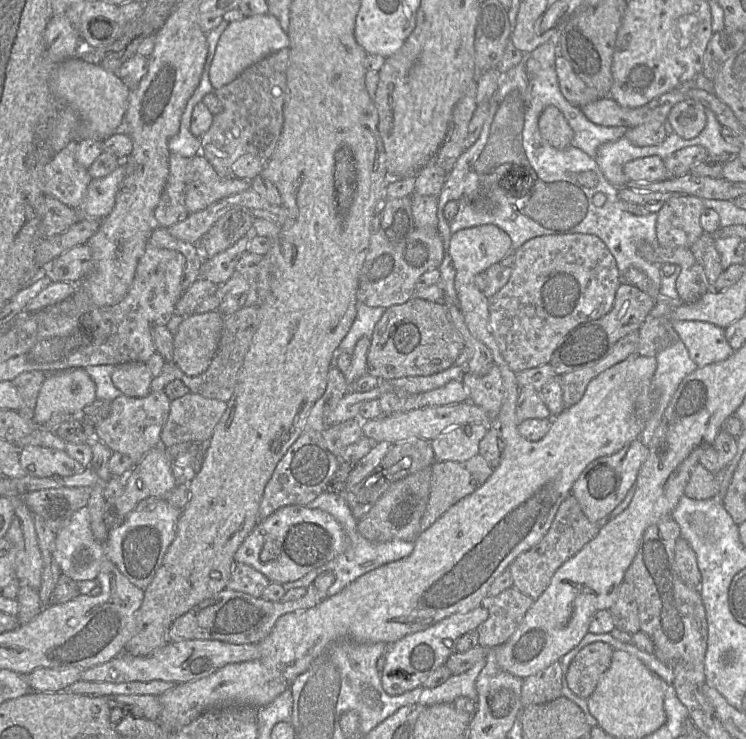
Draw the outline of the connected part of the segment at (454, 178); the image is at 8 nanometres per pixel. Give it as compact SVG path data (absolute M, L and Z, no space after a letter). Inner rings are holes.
M555 40L548 41L544 44L542 44L541 46L537 47L534 51L524 54L523 59L521 60L521 62L517 66L515 66L514 68L509 70L507 73L505 73L503 75L500 75L500 84L499 84L499 87L498 87L496 93L493 95L492 99L490 100L489 114L488 114L488 116L487 116L487 118L484 122L484 125L482 127L479 138L477 139L477 141L472 146L467 148L462 153L462 155L456 161L452 170L449 173L447 173L446 180L444 182L444 185L443 185L442 189L441 189L440 195L438 197L437 215L438 215L438 218L442 217L443 220L446 219L445 216L444 216L445 206L447 205L448 202L450 202L452 200L457 201L459 203L459 210L458 210L459 215L456 214L456 216L450 222L450 228L451 228L450 230L451 230L452 234L455 234L460 230L471 228L471 227L474 227L474 226L479 226L479 225L484 225L484 224L493 224L493 225L496 225L497 227L499 227L500 229L502 229L503 231L505 231L509 235L509 237L511 238L511 241L512 241L512 250L514 250L514 251L516 249L520 248L528 240L530 240L532 238L535 238L535 237L538 237L538 236L562 235L562 234L572 234L572 233L593 234L593 235L596 235L597 237L599 237L605 243L605 245L607 246L607 248L609 249L609 251L611 252L611 254L615 258L617 268L620 272L620 284L622 283L623 274L625 273L625 271L628 268L631 268L631 267L634 267L634 268L637 268L637 269L641 270L642 272L644 272L649 277L649 279L651 280L651 285L649 287L649 292L647 292L647 294L649 294L656 301L656 305L654 306L654 308L650 312L649 317L667 318L667 345L665 347L663 347L662 349L660 349L658 351L657 355L656 355L657 367L656 367L656 371L655 371L653 379L652 379L652 389L654 390L654 392L656 394L658 394L658 402L657 402L657 405L656 405L656 408L655 408L655 411L654 411L653 415L648 420L648 422L646 423L643 431L640 433L640 435L638 437L640 442L648 448L648 445L651 442L651 439L654 435L654 432L655 432L655 430L657 429L657 427L659 426L659 424L661 422L663 413L664 413L665 409L667 408L670 400L672 399L672 397L673 397L676 389L678 388L679 384L681 383L681 381L686 376L688 376L690 373L694 372L696 369L698 369L700 367L698 367L691 360L691 358L689 356L689 353L688 353L688 350L685 347L685 344L682 342L682 340L679 338L677 333L674 331L674 329L672 327L672 322L668 318L672 308L677 306L678 303L680 303L680 302L674 302L669 297L663 297L663 296L661 296L661 294L659 292L660 291L660 286L661 286L661 266L664 265L664 264L651 263L651 262L645 260L644 258L642 258L637 252L637 246L638 246L639 241L646 241L649 244L651 244L653 247L658 247L659 246L657 236L656 236L657 213L649 212L645 216L637 216L637 215L633 215L633 214L623 210L622 208L620 208L620 206L619 206L620 198L618 196L619 188L612 185L606 179L606 177L604 176L604 174L602 173L598 164L595 161L595 157L596 157L596 154L597 154L598 147L600 145L604 144L604 143L612 142L612 141L615 141L615 140L618 140L618 139L624 137L628 128L623 127L623 126L606 127L606 126L600 126L600 125L594 124L590 120L588 120L588 118L583 114L583 112L581 111L581 109L579 107L576 107L576 106L572 105L571 103L569 103L565 99L565 97L563 96L563 94L560 91L558 78L557 78L557 74L556 74L556 69L555 69L555 60L556 60L556 57L557 57L558 54L559 54L559 51L558 51L556 41ZM547 106L554 106L562 112L562 114L565 117L567 123L569 124L570 128L573 131L573 138L572 138L571 143L570 143L571 146L568 146L565 149L556 149L555 147L551 146L546 140L544 140L542 138L542 136L539 132L539 129L538 129L538 119L539 119L540 114L544 110L544 108L546 108ZM586 171L591 171L591 172L594 172L596 174L597 184L594 187L591 187L591 188L584 187L579 183L579 181L578 181L579 175L582 172L586 172ZM597 193L603 193L606 197L605 203L602 206L599 206L599 207L595 206L594 203L593 203L593 197Z

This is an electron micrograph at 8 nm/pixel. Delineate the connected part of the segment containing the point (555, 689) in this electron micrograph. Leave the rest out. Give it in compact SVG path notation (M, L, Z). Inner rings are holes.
M560 660L523 679L522 707L550 702L562 696L562 668Z

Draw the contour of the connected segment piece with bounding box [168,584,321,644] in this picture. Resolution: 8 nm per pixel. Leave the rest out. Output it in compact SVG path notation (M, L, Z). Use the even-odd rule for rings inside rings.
M313 584L306 588L302 597L288 602L272 602L262 597L225 589L206 599L178 617L168 630L169 642L183 640L217 640L230 644L258 644L271 632L276 621L283 615L316 606L321 599Z

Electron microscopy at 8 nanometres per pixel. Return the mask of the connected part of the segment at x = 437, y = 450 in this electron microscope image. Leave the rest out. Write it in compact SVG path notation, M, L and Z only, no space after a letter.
M486 424L456 426L430 441L436 462L465 462L479 454L479 443L488 431Z

